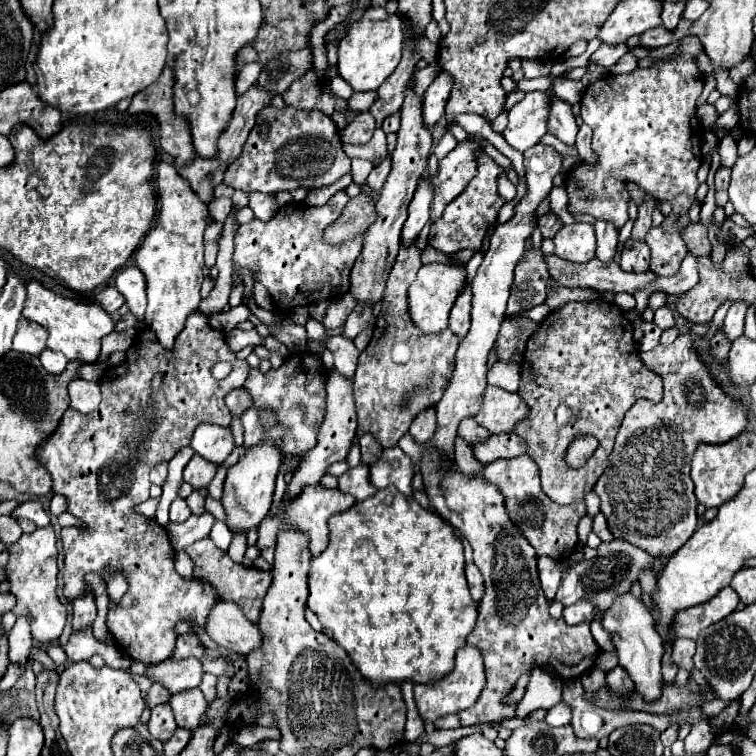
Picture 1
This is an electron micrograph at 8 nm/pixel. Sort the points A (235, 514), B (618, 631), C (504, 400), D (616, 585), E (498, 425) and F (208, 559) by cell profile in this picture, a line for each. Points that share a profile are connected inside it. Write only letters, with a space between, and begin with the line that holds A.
A
B
C E
D
F

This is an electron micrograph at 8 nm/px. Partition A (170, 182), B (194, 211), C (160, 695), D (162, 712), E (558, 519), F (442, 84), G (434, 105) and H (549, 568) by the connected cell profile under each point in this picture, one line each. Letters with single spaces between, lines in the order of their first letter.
A B
C
D
E
F G
H

